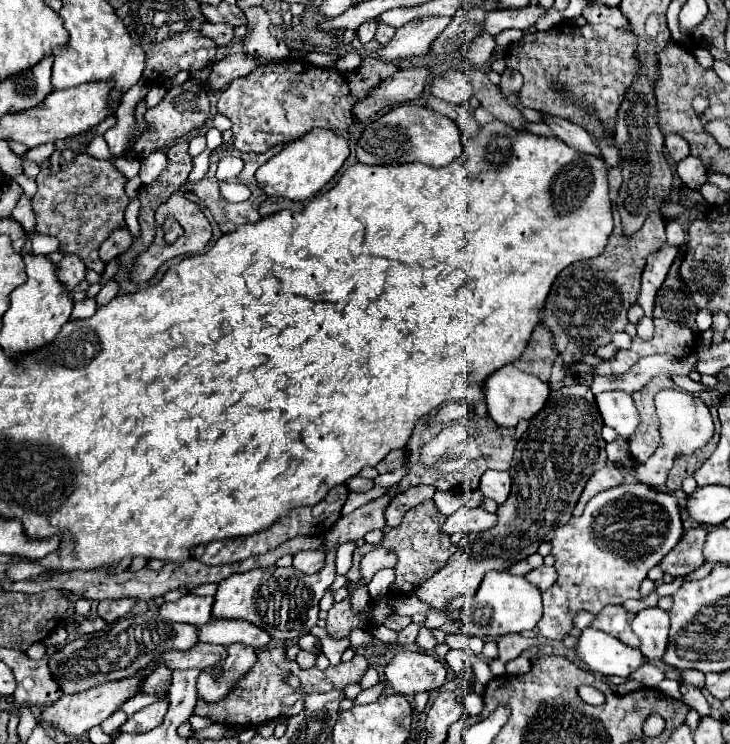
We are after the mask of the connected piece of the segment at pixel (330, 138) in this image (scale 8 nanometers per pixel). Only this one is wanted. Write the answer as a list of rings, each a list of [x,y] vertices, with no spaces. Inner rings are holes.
[[[316,130],[296,140],[294,144],[286,144],[282,152],[278,152],[266,164],[262,164],[256,172],[256,182],[268,196],[282,196],[294,202],[304,202],[312,198],[316,192],[320,192],[334,178],[348,154],[348,142],[342,136],[332,134],[328,130]]]

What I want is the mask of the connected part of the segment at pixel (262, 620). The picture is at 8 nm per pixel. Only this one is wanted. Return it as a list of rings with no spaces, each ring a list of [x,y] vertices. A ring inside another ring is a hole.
[[[336,548],[326,552],[326,564],[324,568],[312,576],[300,574],[296,568],[256,568],[244,574],[232,574],[232,578],[226,578],[220,582],[220,588],[216,592],[216,602],[212,608],[212,618],[222,620],[246,620],[254,626],[266,630],[272,638],[278,640],[292,640],[298,638],[304,632],[310,632],[310,628],[318,622],[318,602],[324,596],[326,588],[336,578]]]

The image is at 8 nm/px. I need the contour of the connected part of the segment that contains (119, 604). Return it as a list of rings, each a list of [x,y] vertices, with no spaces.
[[[122,598],[122,600],[104,600],[98,604],[98,616],[106,622],[116,622],[122,616],[126,616],[132,606],[136,604],[136,598]]]

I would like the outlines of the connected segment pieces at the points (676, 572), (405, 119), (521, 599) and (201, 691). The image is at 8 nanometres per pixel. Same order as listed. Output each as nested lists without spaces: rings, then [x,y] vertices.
[[[704,528],[688,530],[684,538],[676,544],[676,550],[672,550],[672,554],[668,554],[664,562],[660,562],[660,568],[672,574],[674,578],[694,572],[698,566],[704,564],[704,556],[702,556],[704,538],[706,538]]]
[[[402,104],[368,124],[356,144],[356,156],[362,164],[408,164],[424,162],[426,166],[444,166],[462,154],[462,134],[456,122],[432,112],[428,106]]]
[[[492,572],[486,574],[480,584],[474,604],[470,606],[472,616],[464,618],[460,632],[478,638],[500,638],[506,634],[520,634],[524,630],[534,630],[538,620],[542,618],[542,600],[540,590],[536,590],[524,576],[514,576],[508,572]]]
[[[228,646],[228,656],[214,666],[206,668],[198,676],[198,698],[202,698],[208,704],[214,704],[242,680],[250,668],[256,664],[256,652],[248,646]]]

